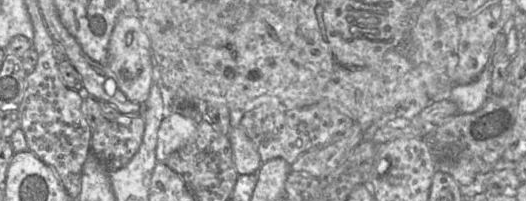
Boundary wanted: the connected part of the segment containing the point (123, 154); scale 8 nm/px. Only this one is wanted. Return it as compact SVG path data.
M120 114L114 120L106 120L92 129L91 152L108 170L120 169L131 160L138 151L144 134L145 121L141 115Z

